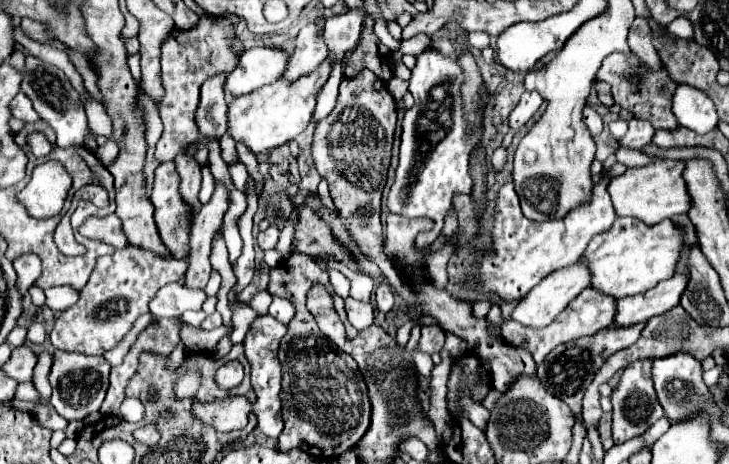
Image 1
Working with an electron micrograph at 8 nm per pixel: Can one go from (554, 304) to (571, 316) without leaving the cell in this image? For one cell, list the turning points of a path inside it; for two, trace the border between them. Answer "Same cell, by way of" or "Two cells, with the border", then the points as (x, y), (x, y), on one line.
Two cells, with the border (511, 318), (527, 328), (546, 328), (548, 325), (553, 324), (557, 320), (557, 316), (589, 286)

